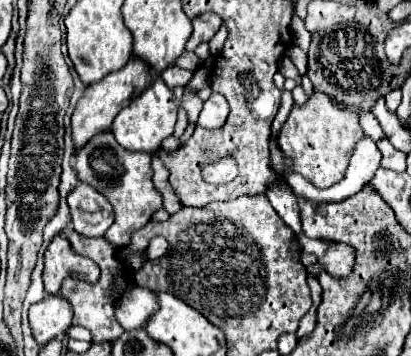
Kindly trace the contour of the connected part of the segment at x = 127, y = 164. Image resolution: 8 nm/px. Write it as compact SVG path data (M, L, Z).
M105 132L103 136L95 136L79 156L75 156L75 168L79 174L79 180L93 186L97 192L101 192L113 206L115 222L105 232L105 240L113 244L115 248L125 248L131 242L131 234L139 228L143 228L151 216L163 206L161 194L155 190L151 176L151 154L145 152L127 152L125 148L119 148L111 132Z

